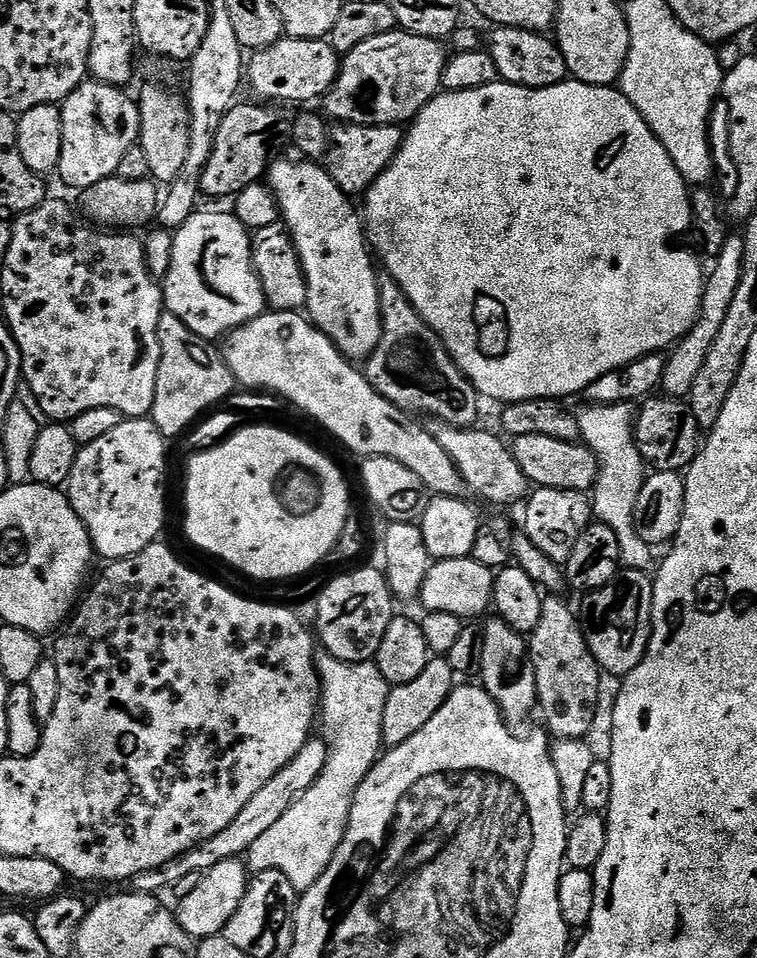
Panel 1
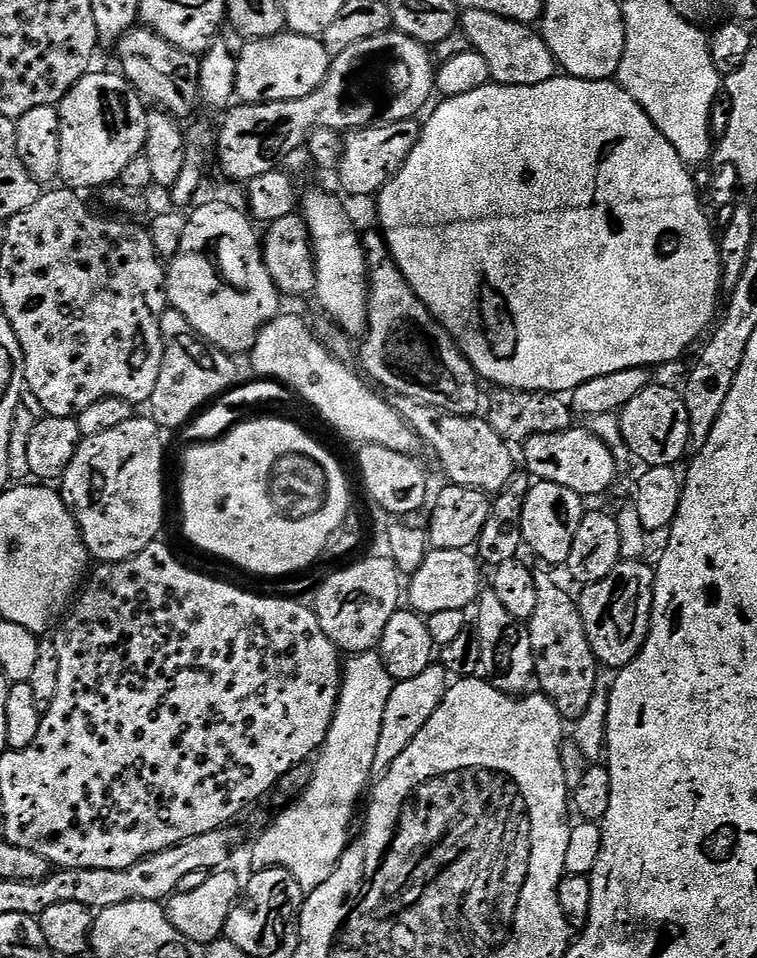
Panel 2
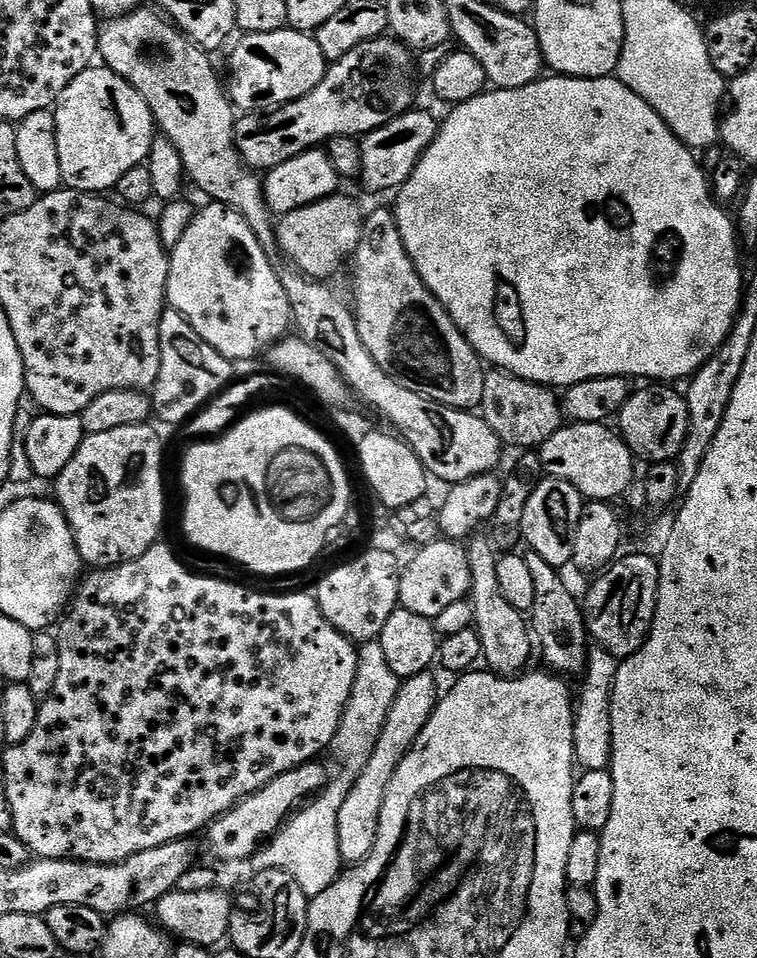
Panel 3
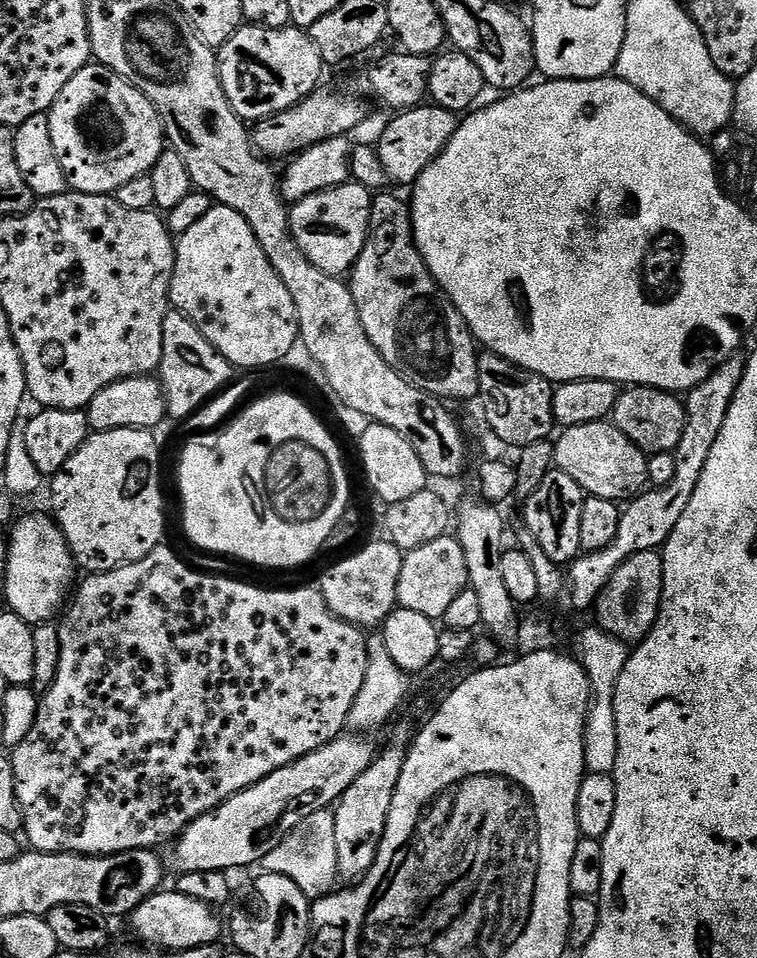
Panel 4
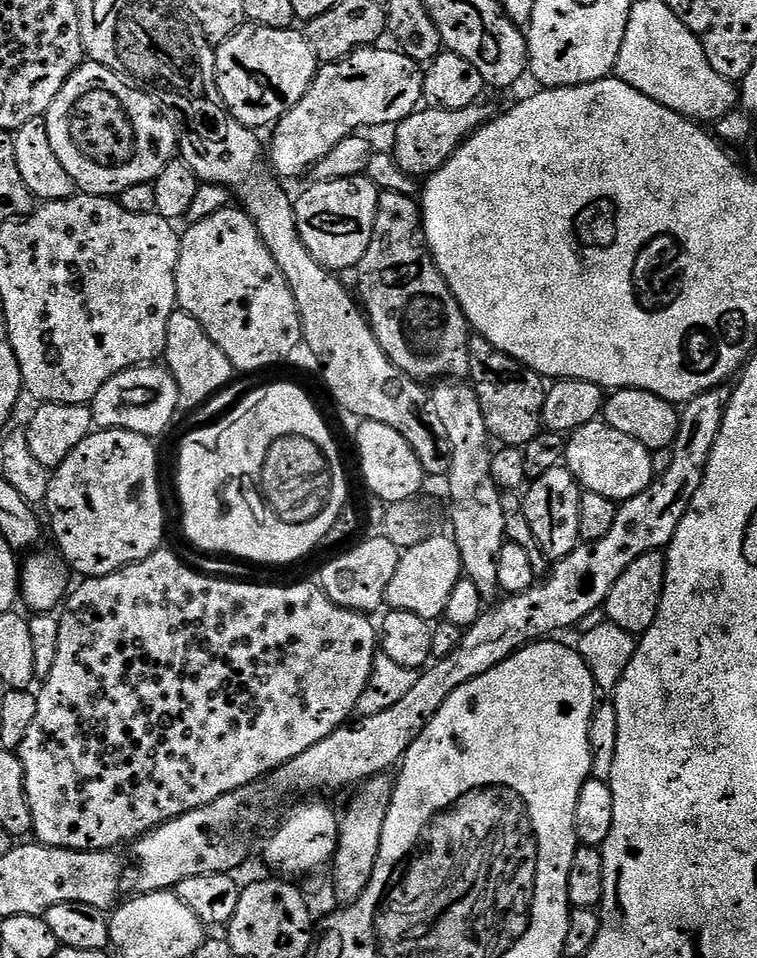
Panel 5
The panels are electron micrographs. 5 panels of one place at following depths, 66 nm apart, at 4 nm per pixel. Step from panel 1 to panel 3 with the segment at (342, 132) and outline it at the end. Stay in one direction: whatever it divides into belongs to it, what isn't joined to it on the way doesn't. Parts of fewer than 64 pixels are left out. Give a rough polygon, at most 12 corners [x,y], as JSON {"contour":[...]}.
{"contour":[[409,110],[359,141],[359,179],[399,190],[434,142],[438,120]]}

